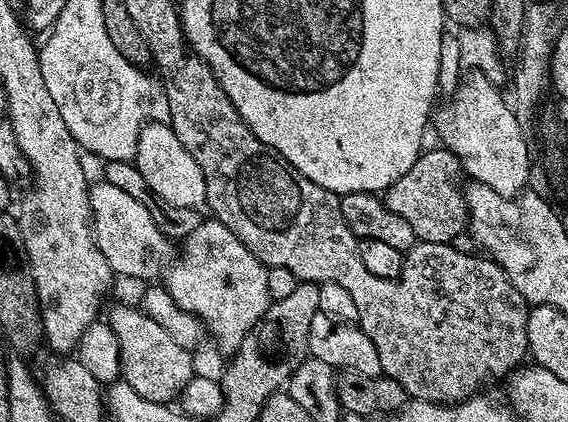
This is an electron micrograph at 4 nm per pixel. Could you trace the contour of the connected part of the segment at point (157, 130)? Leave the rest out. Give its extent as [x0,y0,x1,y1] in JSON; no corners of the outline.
[133,122,206,210]

